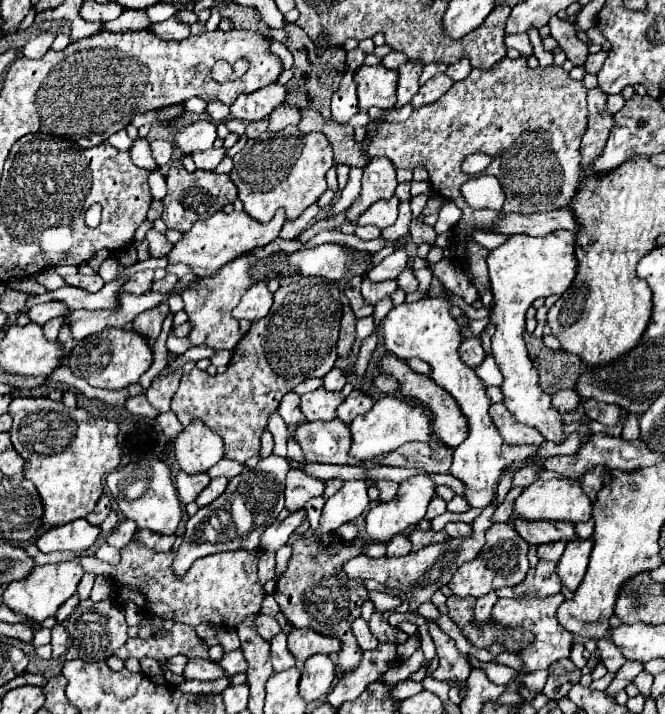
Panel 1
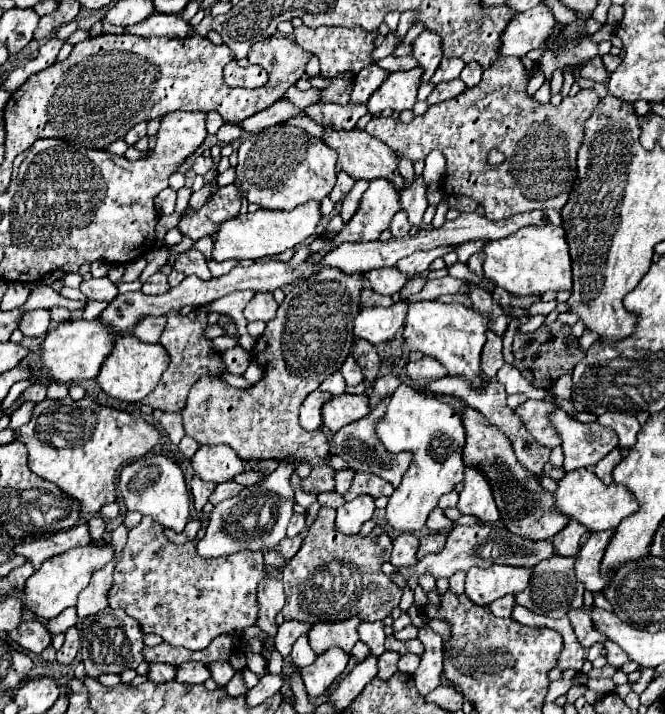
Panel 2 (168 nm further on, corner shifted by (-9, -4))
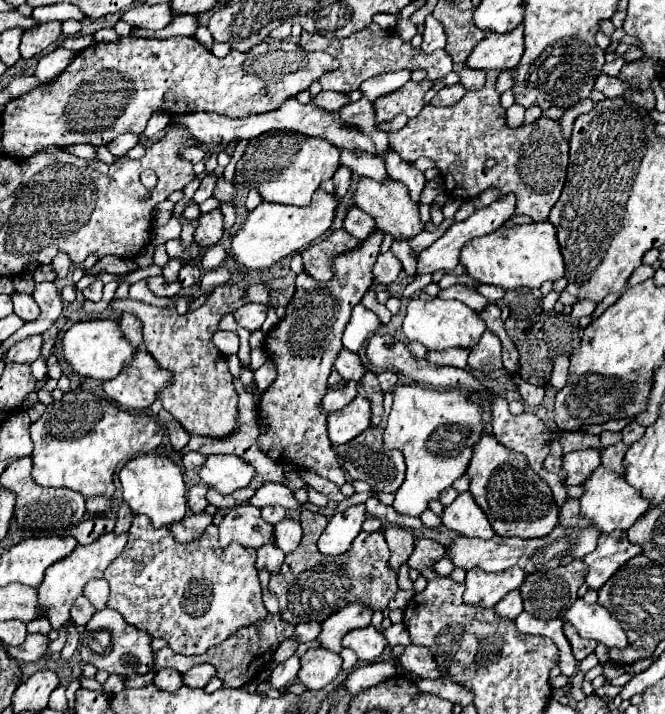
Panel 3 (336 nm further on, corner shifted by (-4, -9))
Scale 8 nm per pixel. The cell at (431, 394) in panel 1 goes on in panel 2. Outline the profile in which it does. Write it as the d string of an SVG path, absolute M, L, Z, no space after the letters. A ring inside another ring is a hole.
M463 406L461 420L465 428L463 462L467 466L479 466L491 480L493 496L505 528L529 540L551 540L555 534L559 534L569 524L569 518L553 510L553 494L543 492L543 488L539 486L539 478L535 474L529 474L529 470L525 470L517 462L505 434L501 434L497 426L489 424L487 418L471 406Z

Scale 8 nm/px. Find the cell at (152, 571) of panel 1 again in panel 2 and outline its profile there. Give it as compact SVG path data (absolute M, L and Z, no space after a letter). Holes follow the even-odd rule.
M143 518L141 524L129 532L123 556L115 566L115 582L109 592L109 606L123 608L141 624L143 632L159 634L171 646L203 650L215 636L221 636L235 628L253 626L253 622L257 620L257 586L261 578L265 578L263 552L243 550L237 554L205 560L197 556L193 542L175 546L165 538L163 526L157 526L157 522L153 522L151 518Z

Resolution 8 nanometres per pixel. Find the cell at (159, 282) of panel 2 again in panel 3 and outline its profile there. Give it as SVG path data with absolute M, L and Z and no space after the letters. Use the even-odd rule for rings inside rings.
M158 275L158 277L148 277L146 281L148 281L150 291L152 291L154 295L158 295L158 297L172 297L172 295L178 295L178 293L182 291L180 281L168 283L168 281L164 281L162 275Z

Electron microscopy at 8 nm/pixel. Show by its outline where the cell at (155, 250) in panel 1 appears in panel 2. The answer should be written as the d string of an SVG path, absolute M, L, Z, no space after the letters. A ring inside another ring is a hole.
M191 248L191 250L187 250L187 252L181 252L181 254L177 256L173 268L175 268L177 272L187 274L187 276L189 276L189 274L197 274L197 276L203 278L203 280L209 280L209 278L211 278L205 256L203 256L199 250L195 250L195 248Z

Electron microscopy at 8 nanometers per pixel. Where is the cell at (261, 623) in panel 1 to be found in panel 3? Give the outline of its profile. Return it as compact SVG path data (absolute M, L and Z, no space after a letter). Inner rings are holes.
M312 621L312 623L300 623L296 625L296 631L294 631L294 637L300 641L300 643L306 643L306 641L314 641L322 631L322 625L318 621Z

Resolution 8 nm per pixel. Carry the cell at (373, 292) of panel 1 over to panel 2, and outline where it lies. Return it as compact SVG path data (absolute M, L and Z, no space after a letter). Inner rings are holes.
M379 268L367 274L369 286L373 292L383 296L395 296L407 284L409 276L401 274L397 268Z

